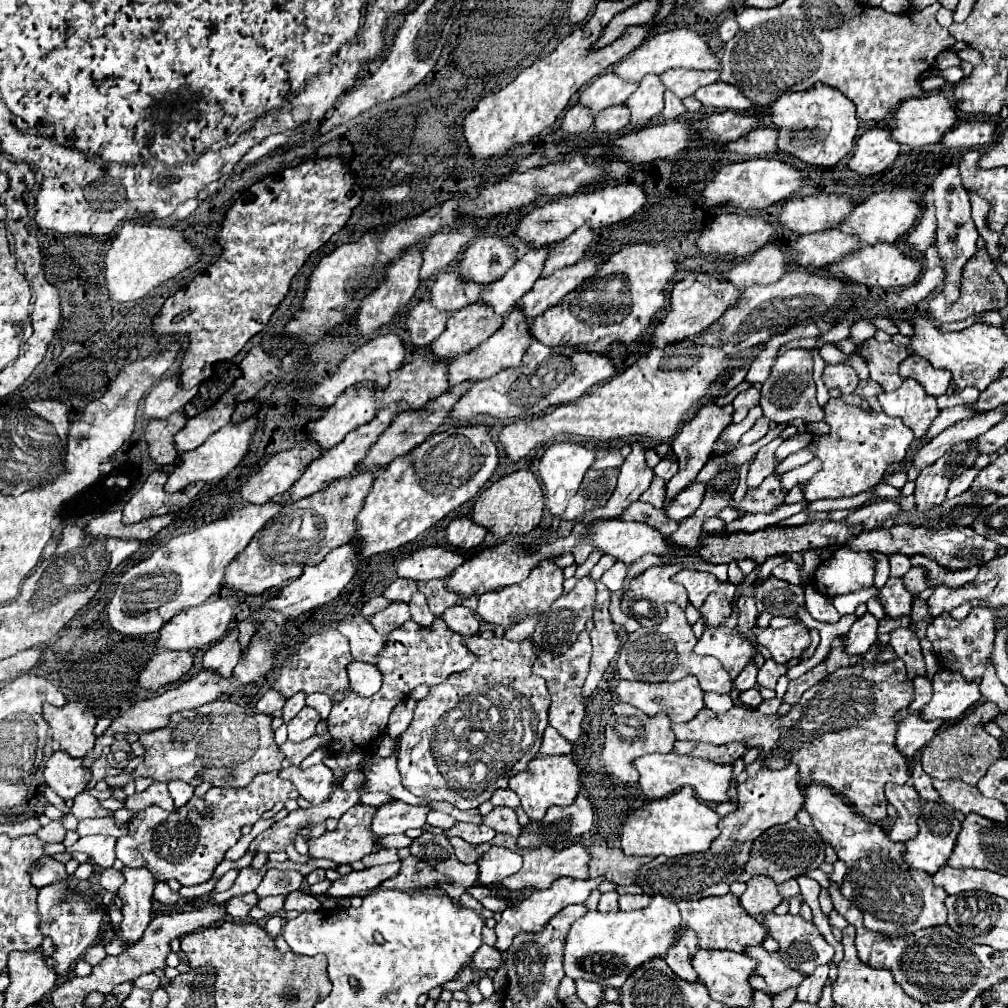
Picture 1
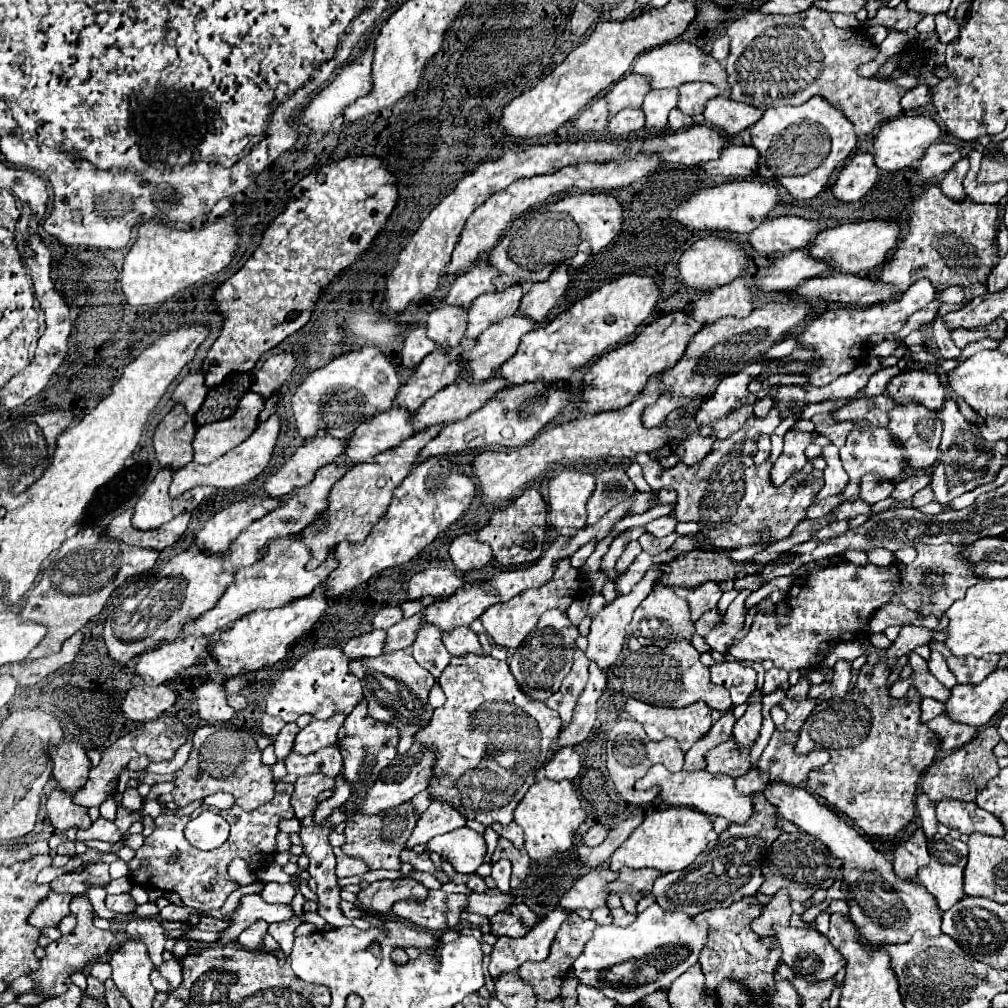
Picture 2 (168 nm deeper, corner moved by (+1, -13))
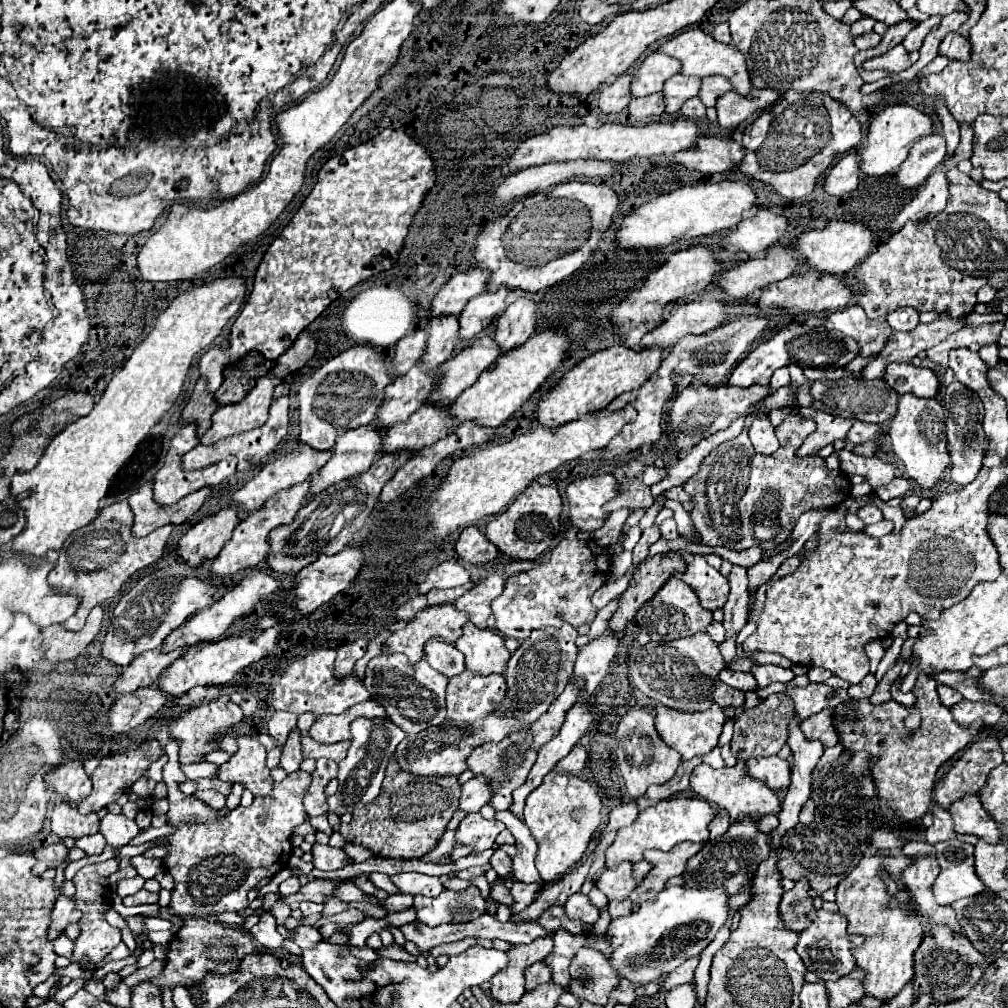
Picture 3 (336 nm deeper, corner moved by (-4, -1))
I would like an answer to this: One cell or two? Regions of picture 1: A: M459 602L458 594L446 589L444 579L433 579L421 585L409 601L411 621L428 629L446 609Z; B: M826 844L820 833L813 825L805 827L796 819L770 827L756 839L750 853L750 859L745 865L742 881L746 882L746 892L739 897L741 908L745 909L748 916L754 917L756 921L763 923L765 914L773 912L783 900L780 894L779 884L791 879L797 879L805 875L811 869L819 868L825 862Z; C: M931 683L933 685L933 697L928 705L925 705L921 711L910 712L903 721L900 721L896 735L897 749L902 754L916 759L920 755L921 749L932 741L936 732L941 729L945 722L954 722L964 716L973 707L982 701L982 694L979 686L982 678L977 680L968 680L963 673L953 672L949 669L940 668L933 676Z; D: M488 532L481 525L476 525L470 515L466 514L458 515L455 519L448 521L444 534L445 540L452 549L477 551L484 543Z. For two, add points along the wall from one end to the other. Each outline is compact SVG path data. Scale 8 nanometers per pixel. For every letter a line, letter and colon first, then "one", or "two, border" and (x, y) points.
A: two, border (421, 588), (428, 607), (437, 616)
B: two, border (746, 882), (753, 876), (764, 874), (778, 884)
C: two, border (921, 711), (920, 714), (926, 720), (943, 719), (945, 721)
D: one

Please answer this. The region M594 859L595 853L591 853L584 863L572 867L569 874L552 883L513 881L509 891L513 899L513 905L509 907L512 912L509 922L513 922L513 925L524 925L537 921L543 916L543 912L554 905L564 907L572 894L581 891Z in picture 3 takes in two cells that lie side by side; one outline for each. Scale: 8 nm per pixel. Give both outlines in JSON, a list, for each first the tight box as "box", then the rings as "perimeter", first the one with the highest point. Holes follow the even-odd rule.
[{"box":[509,853,595,925],"perimeter":[[[591,853],[584,863],[579,863],[579,865],[572,867],[569,874],[564,875],[563,878],[544,884],[535,901],[521,912],[512,913],[512,918],[510,918],[509,922],[513,922],[513,925],[524,925],[537,921],[543,916],[543,912],[554,905],[564,907],[568,898],[572,897],[572,894],[581,891],[594,859],[595,853]]]},{"box":[510,881,543,913],"perimeter":[[[513,881],[510,895],[513,899],[513,905],[510,910],[512,913],[518,913],[524,910],[524,908],[530,906],[539,895],[541,889],[543,889],[543,883],[523,883]]]}]

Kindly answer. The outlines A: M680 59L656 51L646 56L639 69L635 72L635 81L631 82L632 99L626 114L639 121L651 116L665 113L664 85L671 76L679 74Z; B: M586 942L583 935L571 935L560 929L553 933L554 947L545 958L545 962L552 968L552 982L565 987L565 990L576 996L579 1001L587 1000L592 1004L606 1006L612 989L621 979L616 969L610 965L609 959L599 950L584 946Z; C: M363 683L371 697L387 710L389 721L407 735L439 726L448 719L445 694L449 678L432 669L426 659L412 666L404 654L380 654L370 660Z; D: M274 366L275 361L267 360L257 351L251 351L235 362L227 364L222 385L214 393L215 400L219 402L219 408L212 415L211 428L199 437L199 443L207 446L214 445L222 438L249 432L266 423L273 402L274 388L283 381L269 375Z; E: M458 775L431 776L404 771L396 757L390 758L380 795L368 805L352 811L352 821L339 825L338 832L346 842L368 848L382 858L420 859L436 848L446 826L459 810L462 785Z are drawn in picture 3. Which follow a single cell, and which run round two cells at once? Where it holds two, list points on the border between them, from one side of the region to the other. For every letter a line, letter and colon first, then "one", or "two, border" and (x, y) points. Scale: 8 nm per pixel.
A: two, border (662, 92), (657, 91), (635, 97)
B: two, border (583, 946), (571, 956), (568, 967), (569, 980), (565, 987)
C: one
D: two, border (268, 375), (262, 376), (240, 401), (219, 406)
E: one

